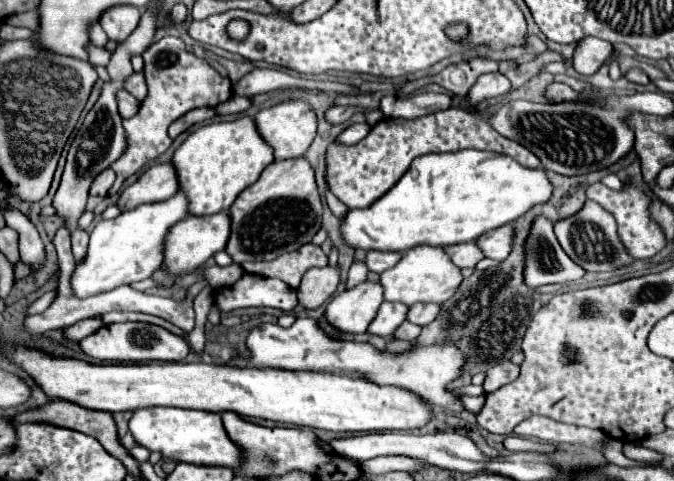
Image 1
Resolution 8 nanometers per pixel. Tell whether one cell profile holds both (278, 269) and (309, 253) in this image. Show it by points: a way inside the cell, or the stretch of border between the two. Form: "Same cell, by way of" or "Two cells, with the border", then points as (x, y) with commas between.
Same cell, by way of (295, 266)

